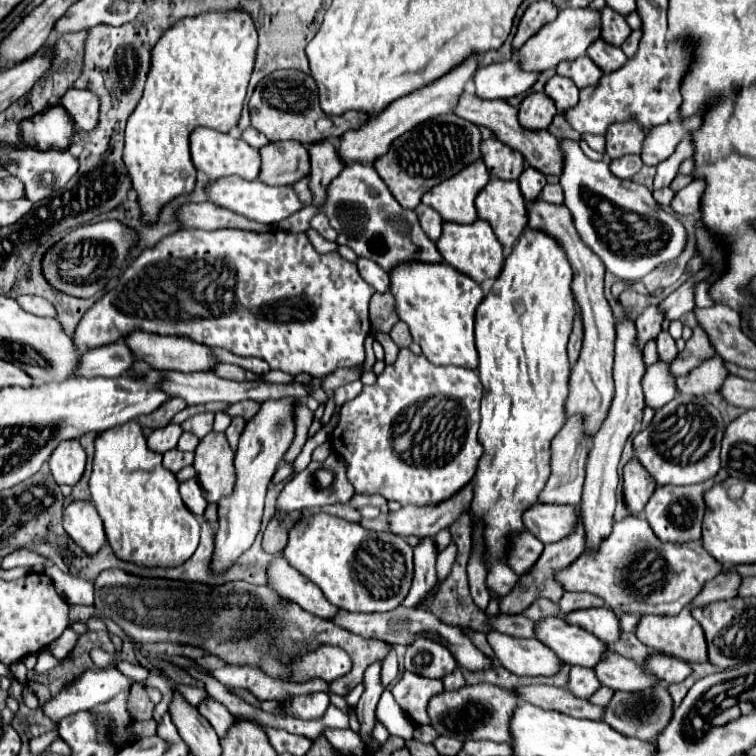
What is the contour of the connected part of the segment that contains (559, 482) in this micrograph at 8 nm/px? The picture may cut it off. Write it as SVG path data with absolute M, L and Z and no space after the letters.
M568 418L564 428L558 432L558 436L552 440L552 474L540 492L542 504L580 504L582 496L582 484L584 484L584 466L588 456L588 440L582 434L582 418Z

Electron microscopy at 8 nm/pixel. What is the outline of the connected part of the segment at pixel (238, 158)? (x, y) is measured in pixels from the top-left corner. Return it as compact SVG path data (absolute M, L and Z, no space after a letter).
M196 128L190 136L190 152L196 170L204 172L210 182L224 176L242 176L246 180L256 180L260 174L260 152L248 146L242 138L232 138L230 134L216 132L212 128Z

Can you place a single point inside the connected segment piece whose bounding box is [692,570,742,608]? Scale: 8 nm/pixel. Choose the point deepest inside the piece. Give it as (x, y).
(726, 586)

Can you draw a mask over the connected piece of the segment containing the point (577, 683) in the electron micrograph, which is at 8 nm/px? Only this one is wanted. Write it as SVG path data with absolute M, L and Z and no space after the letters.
M572 666L570 670L570 682L568 682L568 690L572 694L576 694L578 698L590 698L598 688L600 688L600 680L596 678L594 668L582 668L582 666Z

